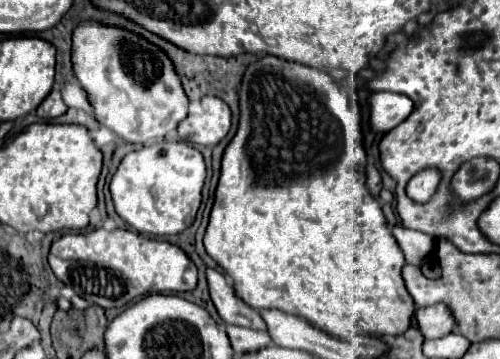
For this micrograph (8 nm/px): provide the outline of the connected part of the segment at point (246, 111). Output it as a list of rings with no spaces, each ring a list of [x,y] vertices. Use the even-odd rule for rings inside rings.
[[[261,53],[255,61],[251,61],[243,73],[241,85],[239,85],[239,107],[241,107],[241,119],[239,127],[235,131],[235,137],[229,141],[229,145],[223,151],[221,157],[221,173],[219,183],[215,189],[215,201],[209,215],[209,225],[205,231],[205,249],[207,253],[225,269],[225,273],[235,281],[235,291],[245,303],[251,303],[251,307],[281,307],[281,311],[289,311],[291,315],[301,315],[309,319],[315,327],[321,327],[323,331],[329,331],[335,337],[351,339],[349,337],[349,325],[359,325],[361,331],[367,335],[401,335],[407,331],[411,323],[411,315],[415,313],[415,303],[411,295],[405,289],[401,267],[405,265],[403,251],[399,249],[393,233],[387,227],[385,215],[381,211],[379,201],[369,193],[367,189],[367,153],[363,149],[363,133],[359,125],[359,115],[355,113],[353,99],[345,93],[341,93],[339,81],[335,81],[329,73],[323,69],[307,67],[295,61],[287,61],[269,53]],[[325,87],[337,87],[339,93],[339,111],[329,111],[329,97],[325,93]]]

